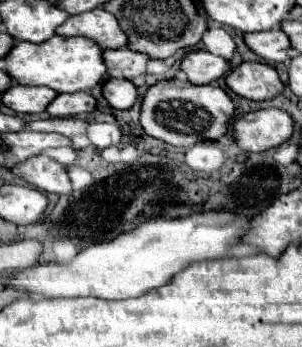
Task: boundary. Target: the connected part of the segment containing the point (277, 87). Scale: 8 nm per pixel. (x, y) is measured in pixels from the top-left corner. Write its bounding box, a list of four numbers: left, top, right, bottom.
[225,61,283,101]

